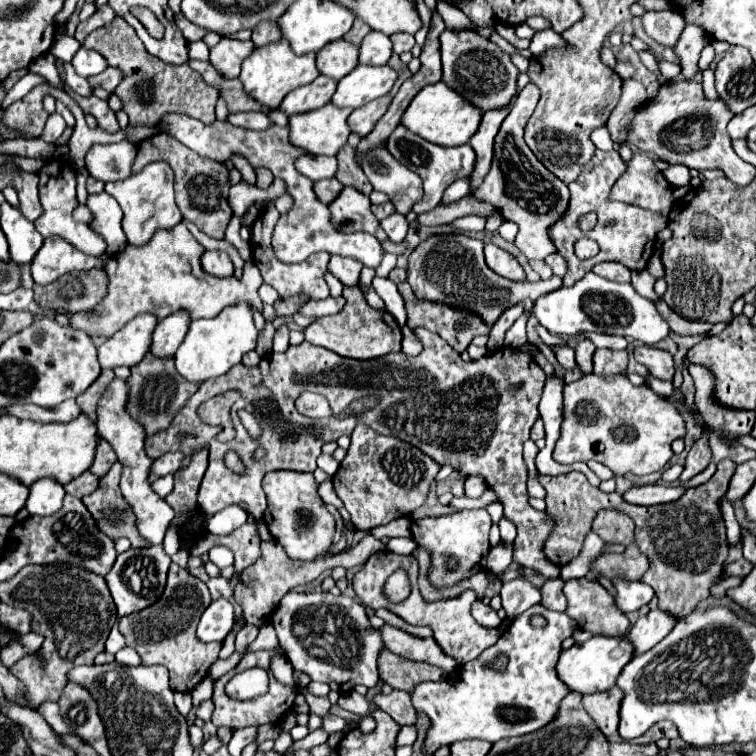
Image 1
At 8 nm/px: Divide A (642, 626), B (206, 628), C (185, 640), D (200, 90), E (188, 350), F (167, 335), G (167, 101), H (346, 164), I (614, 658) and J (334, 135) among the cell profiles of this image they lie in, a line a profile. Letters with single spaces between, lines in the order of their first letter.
A
B
C
D G
E
F
H
I
J

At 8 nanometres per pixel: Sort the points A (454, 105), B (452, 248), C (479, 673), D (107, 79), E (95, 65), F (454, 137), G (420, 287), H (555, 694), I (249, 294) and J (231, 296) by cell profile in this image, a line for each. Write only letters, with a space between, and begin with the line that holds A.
A F
B G
C H
D
E
I J

